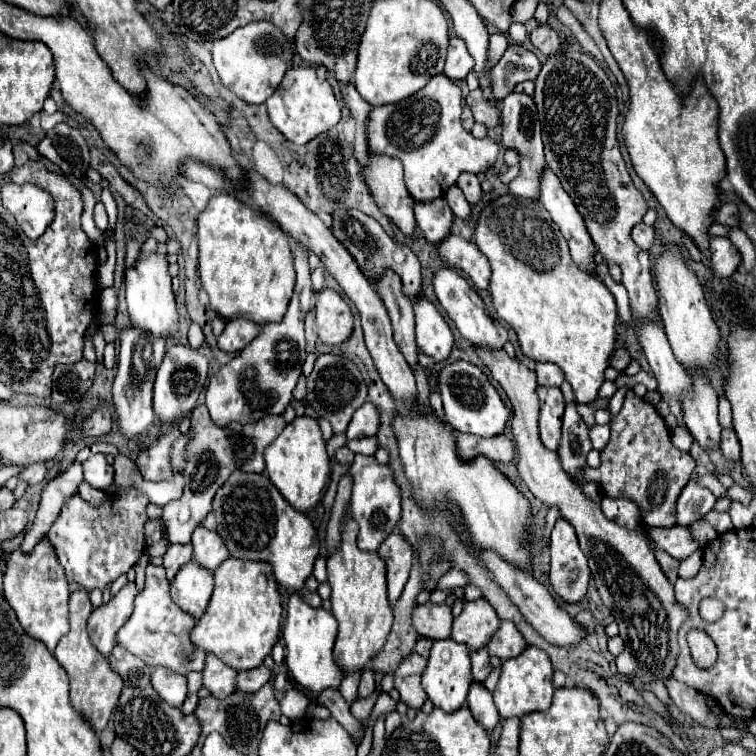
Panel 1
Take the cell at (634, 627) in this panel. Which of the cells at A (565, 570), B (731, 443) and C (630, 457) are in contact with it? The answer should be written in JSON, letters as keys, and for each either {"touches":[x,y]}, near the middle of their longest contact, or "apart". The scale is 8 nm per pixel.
{"A":{"touches":[579,544]},"B":"apart","C":{"touches":[575,481]}}

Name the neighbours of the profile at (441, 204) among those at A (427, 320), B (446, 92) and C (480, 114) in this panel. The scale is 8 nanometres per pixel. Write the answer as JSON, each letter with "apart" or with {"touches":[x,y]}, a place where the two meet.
{"A":"apart","B":{"touches":[431,199]},"C":"apart"}

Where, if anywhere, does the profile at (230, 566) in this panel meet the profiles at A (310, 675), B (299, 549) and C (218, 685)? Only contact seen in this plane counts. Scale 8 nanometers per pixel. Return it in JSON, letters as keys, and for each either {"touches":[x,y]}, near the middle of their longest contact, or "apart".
{"A":{"touches":[282,622]},"B":{"touches":[259,561]},"C":{"touches":[223,661]}}

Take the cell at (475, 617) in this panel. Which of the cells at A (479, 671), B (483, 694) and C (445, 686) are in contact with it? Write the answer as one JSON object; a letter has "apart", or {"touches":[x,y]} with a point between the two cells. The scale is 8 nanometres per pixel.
{"A":{"touches":[477,650]},"B":"apart","C":{"touches":[460,642]}}

